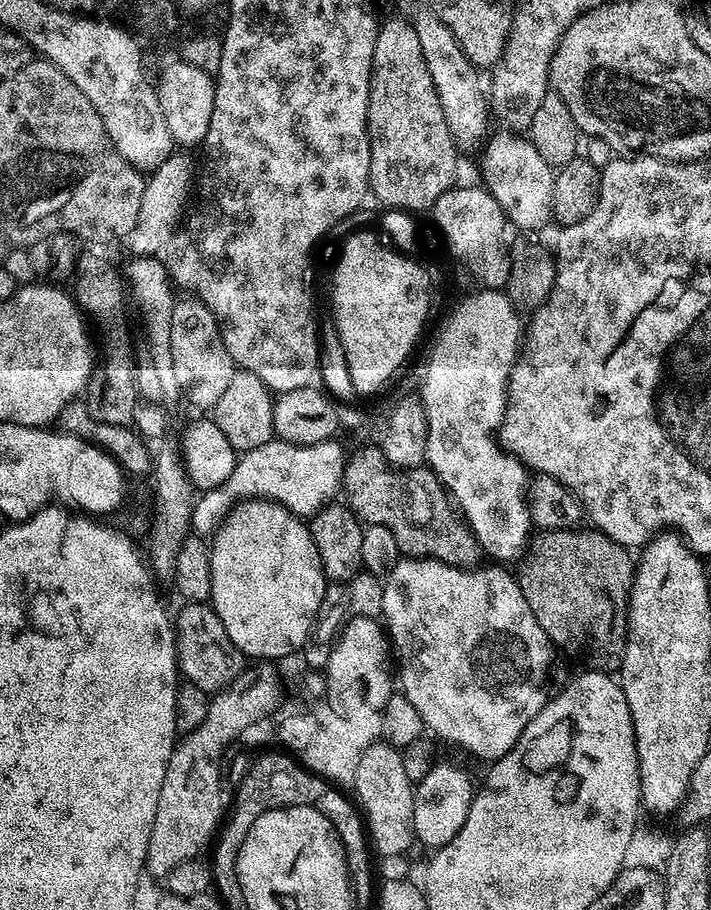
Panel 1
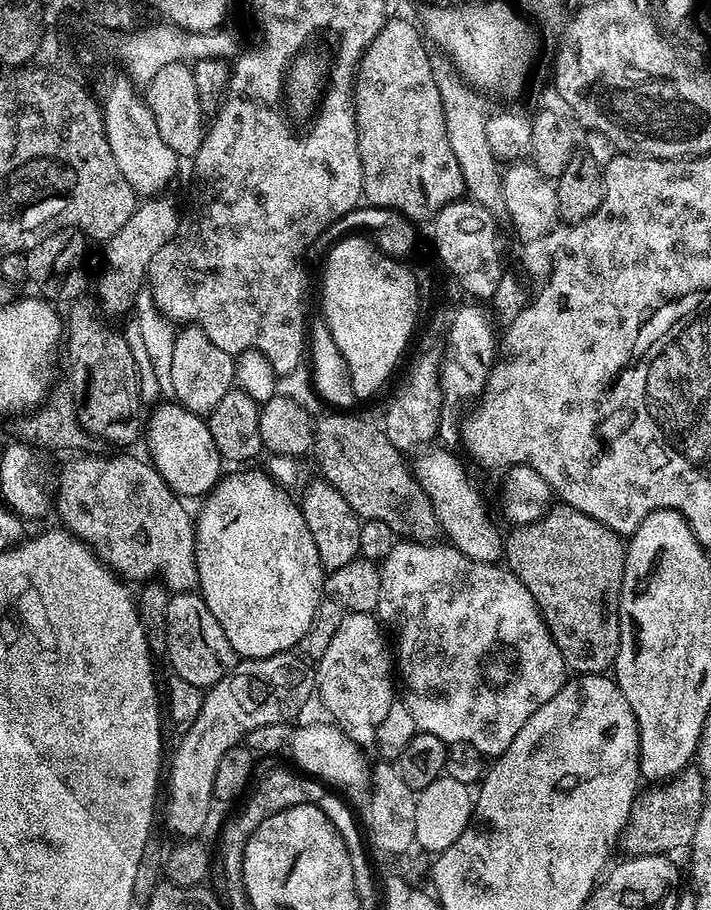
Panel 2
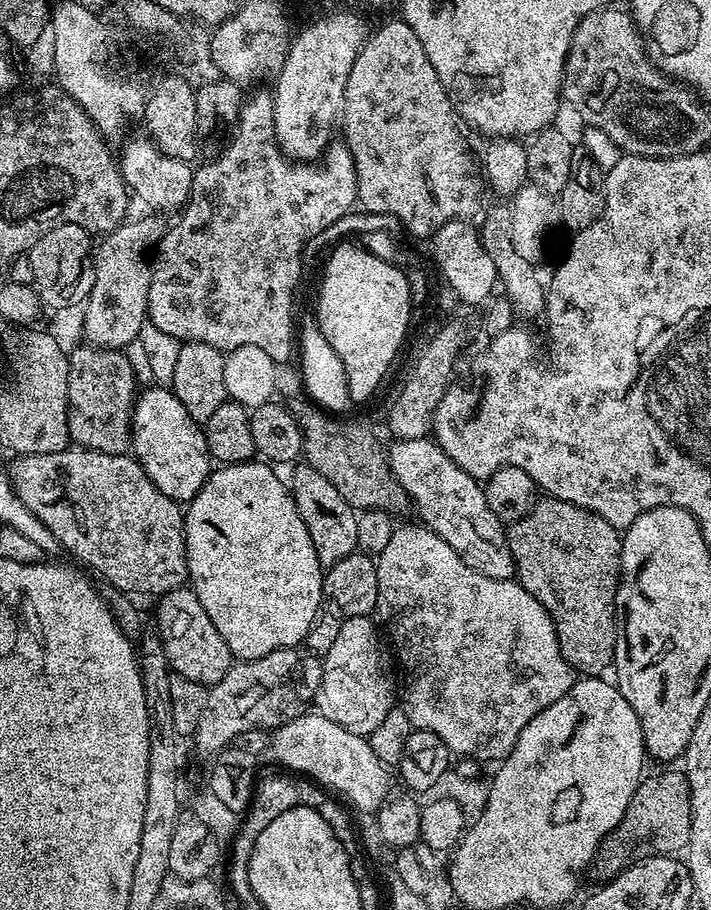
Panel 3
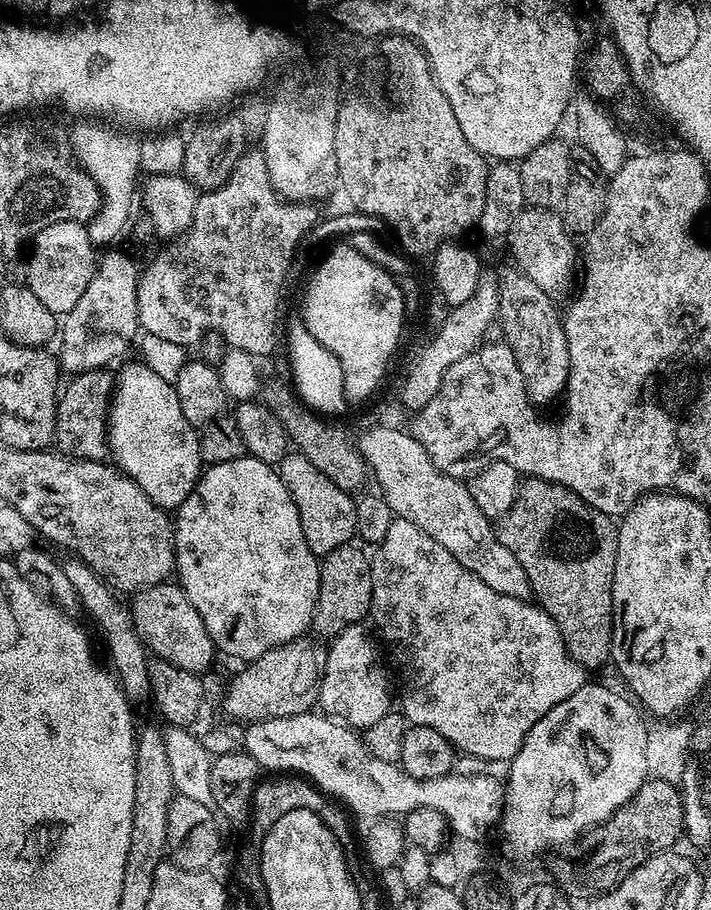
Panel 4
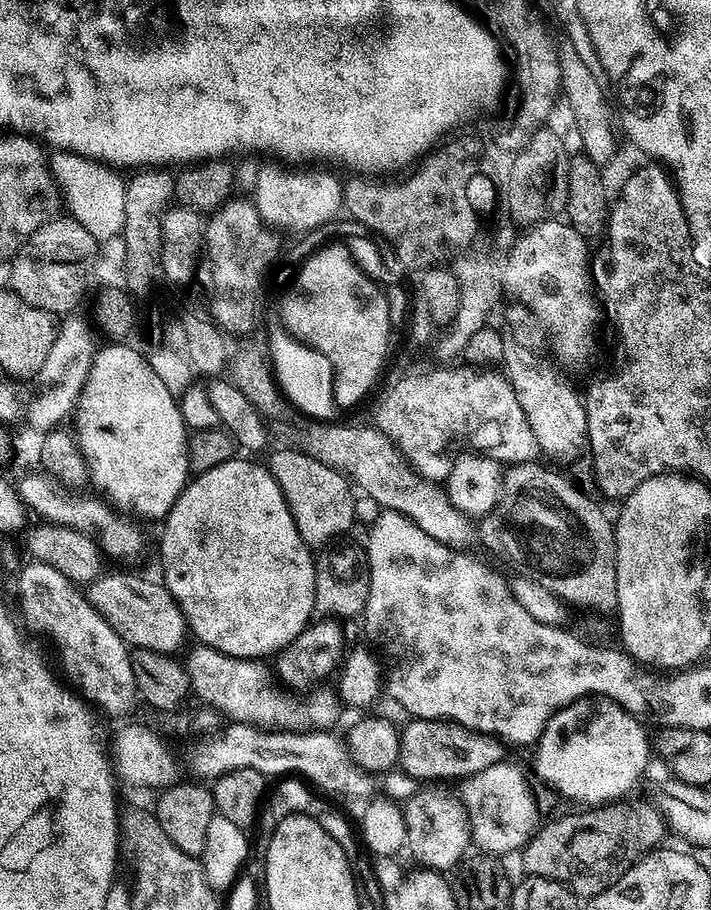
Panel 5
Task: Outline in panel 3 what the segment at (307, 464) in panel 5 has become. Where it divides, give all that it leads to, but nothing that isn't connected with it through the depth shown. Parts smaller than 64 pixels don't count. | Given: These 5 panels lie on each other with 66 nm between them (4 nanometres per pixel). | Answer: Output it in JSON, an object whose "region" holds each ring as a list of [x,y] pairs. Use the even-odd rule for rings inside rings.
{"region":[[[301,466],[290,479],[290,491],[298,506],[298,514],[302,514],[302,522],[306,522],[310,542],[314,542],[314,554],[318,554],[321,569],[333,568],[338,562],[342,562],[342,558],[357,551],[357,509],[350,507],[346,498],[342,498],[342,494],[334,490],[330,478],[322,478],[318,470]]]}

